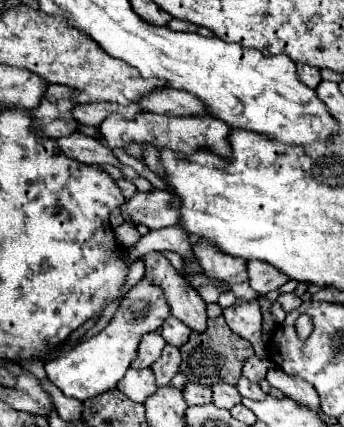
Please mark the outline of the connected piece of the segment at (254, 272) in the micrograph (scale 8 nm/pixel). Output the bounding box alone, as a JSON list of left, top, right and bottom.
[246,260,290,296]

